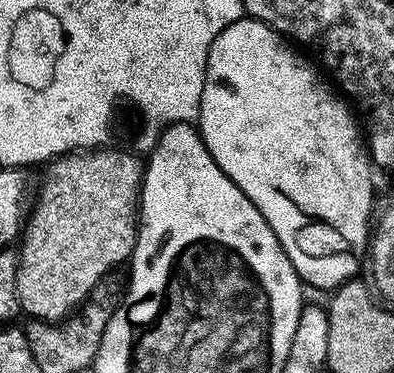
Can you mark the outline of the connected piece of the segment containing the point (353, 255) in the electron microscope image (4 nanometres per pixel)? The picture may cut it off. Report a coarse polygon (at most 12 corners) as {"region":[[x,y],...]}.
{"region":[[264,22],[209,52],[197,126],[308,287],[358,279],[373,163]]}

